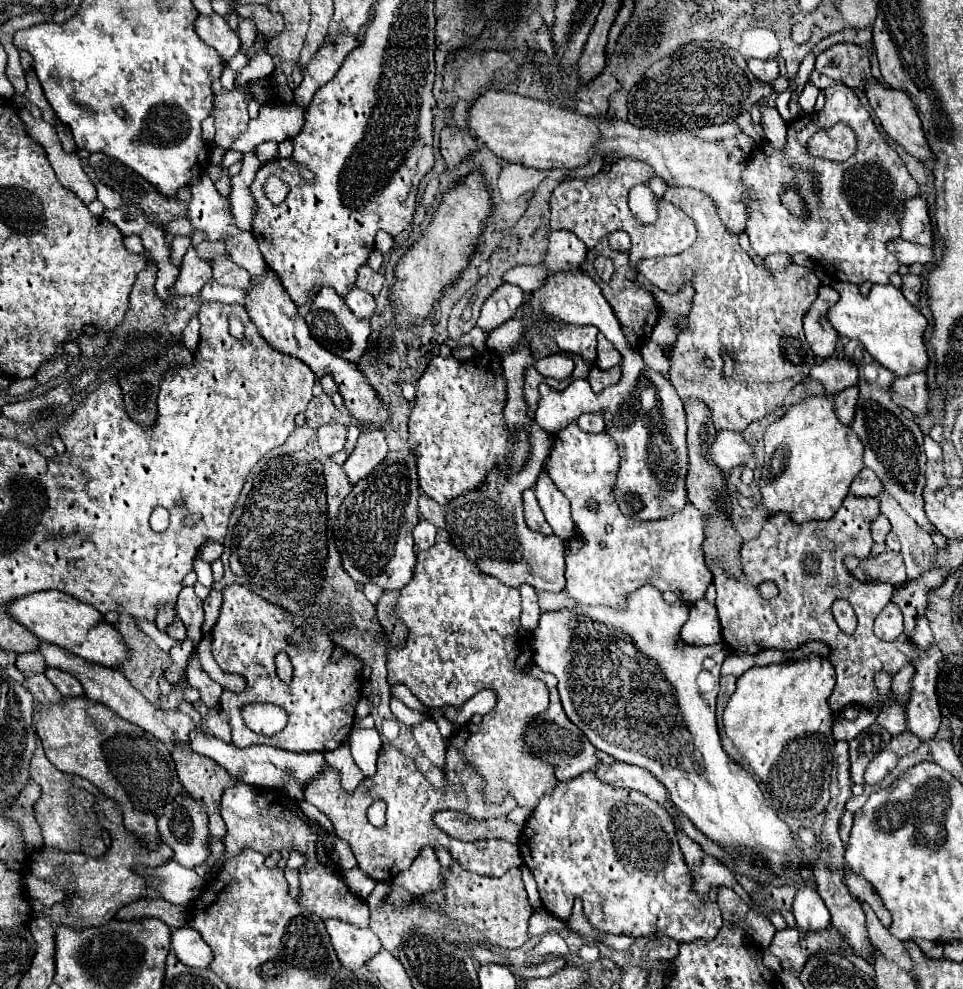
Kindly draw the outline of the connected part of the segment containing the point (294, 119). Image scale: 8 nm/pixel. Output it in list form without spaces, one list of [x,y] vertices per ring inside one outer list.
[[[291,103],[289,105],[261,106],[259,118],[249,122],[245,134],[241,134],[233,142],[233,150],[237,152],[253,152],[257,144],[265,141],[281,143],[293,139],[302,130],[304,109]]]

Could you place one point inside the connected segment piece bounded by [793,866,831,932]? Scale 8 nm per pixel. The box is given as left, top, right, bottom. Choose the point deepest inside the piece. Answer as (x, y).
(811, 915)

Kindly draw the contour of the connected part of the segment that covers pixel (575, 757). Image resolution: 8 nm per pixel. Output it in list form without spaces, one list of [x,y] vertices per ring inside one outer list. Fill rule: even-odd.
[[[534,664],[527,666],[527,671],[533,677],[539,678],[547,684],[550,695],[547,712],[537,716],[537,720],[533,722],[533,728],[529,730],[529,746],[533,748],[533,752],[537,752],[537,756],[541,756],[541,760],[549,760],[555,766],[555,776],[559,782],[567,782],[587,770],[593,770],[599,762],[597,754],[595,754],[597,750],[593,748],[593,744],[589,744],[585,734],[577,726],[573,726],[573,722],[565,716],[565,710],[563,710],[563,706],[559,702],[559,694],[557,694],[557,678],[553,674],[543,672]]]

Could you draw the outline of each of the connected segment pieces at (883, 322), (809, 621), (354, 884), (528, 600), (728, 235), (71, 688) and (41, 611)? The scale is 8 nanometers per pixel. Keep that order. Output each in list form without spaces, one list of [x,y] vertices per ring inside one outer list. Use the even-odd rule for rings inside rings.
[[[837,282],[837,292],[841,294],[839,302],[827,312],[827,322],[837,330],[839,336],[845,336],[845,338],[851,338],[851,340],[859,340],[865,350],[881,364],[885,366],[887,370],[895,372],[897,376],[907,376],[907,374],[913,374],[913,372],[921,372],[925,370],[929,358],[927,358],[927,352],[925,352],[925,344],[923,344],[923,332],[927,328],[927,318],[917,310],[913,308],[901,294],[899,288],[895,288],[893,284],[875,284],[871,288],[871,294],[869,296],[863,296],[859,292],[859,288],[855,284],[849,284],[849,282]]]
[[[847,496],[841,504],[841,508],[835,512],[835,516],[831,520],[825,522],[805,522],[801,526],[793,524],[789,520],[789,516],[785,514],[777,514],[771,516],[763,528],[759,538],[749,540],[741,546],[741,564],[743,564],[743,574],[741,576],[731,576],[727,570],[723,570],[717,562],[707,562],[707,568],[713,574],[713,584],[717,588],[717,614],[719,614],[719,622],[721,622],[721,634],[725,644],[733,650],[733,652],[741,652],[741,654],[757,654],[759,650],[767,650],[767,648],[777,648],[777,650],[797,650],[799,646],[819,640],[825,646],[829,646],[829,662],[835,668],[835,676],[837,676],[837,684],[833,694],[829,696],[829,706],[831,712],[843,712],[845,708],[857,704],[861,708],[871,708],[879,704],[879,692],[875,688],[875,676],[879,672],[887,672],[889,676],[895,676],[905,664],[911,664],[915,668],[915,674],[911,678],[911,692],[907,702],[903,704],[905,708],[905,726],[909,732],[913,732],[919,740],[929,740],[937,734],[939,724],[941,724],[941,710],[939,710],[939,700],[937,700],[937,674],[939,674],[939,660],[943,658],[939,646],[933,642],[929,648],[921,650],[919,646],[915,646],[913,642],[883,642],[877,640],[877,636],[873,634],[873,622],[875,616],[887,606],[887,602],[893,596],[894,586],[889,583],[867,583],[859,582],[857,578],[851,576],[851,572],[845,568],[845,558],[847,556],[855,556],[855,558],[863,558],[869,556],[873,540],[869,536],[869,520],[873,516],[879,514],[877,508],[877,500],[875,498],[855,498],[855,496]],[[763,582],[773,582],[779,588],[779,594],[775,598],[763,598],[757,588]],[[839,598],[849,600],[851,608],[855,610],[857,616],[857,630],[853,634],[845,634],[839,630],[833,614],[831,614],[831,604]]]
[[[357,866],[351,868],[351,870],[347,870],[347,872],[341,872],[341,874],[345,876],[345,882],[349,884],[349,890],[351,890],[353,894],[361,896],[363,900],[373,892],[373,888],[375,888],[375,884],[377,884],[371,876],[367,876],[365,872],[361,872]]]
[[[523,584],[523,586],[519,588],[519,592],[521,592],[521,598],[523,598],[521,626],[533,630],[533,628],[537,626],[539,614],[541,614],[541,610],[539,610],[539,606],[537,606],[537,594],[535,594],[535,590],[533,590],[529,584]]]
[[[669,188],[667,190],[667,196],[665,196],[671,204],[677,204],[683,212],[687,212],[691,218],[693,218],[693,222],[695,222],[695,226],[697,226],[697,240],[695,240],[695,244],[689,248],[689,250],[685,250],[685,252],[681,252],[681,254],[677,254],[677,256],[663,256],[663,258],[649,258],[649,260],[645,260],[645,262],[641,262],[639,266],[637,266],[637,270],[639,270],[639,274],[643,274],[651,284],[655,284],[657,288],[672,294],[672,291],[676,291],[676,289],[680,289],[682,287],[682,282],[685,280],[689,280],[689,282],[693,282],[693,288],[695,288],[695,298],[693,298],[693,306],[691,306],[691,310],[689,310],[689,316],[687,316],[687,324],[689,324],[689,332],[682,332],[678,335],[677,341],[675,343],[675,348],[672,352],[672,356],[670,357],[670,371],[667,373],[667,377],[670,380],[671,384],[675,386],[675,390],[677,390],[677,394],[679,394],[679,398],[683,400],[683,404],[685,402],[689,402],[689,400],[699,400],[699,402],[703,402],[707,408],[709,408],[709,412],[711,412],[711,416],[709,416],[709,420],[711,420],[711,424],[717,428],[717,430],[733,430],[733,432],[743,432],[751,422],[755,422],[755,420],[759,420],[759,418],[765,418],[767,414],[771,414],[771,412],[775,412],[777,408],[781,408],[783,406],[783,400],[785,400],[785,396],[797,386],[797,384],[801,384],[803,380],[807,380],[807,376],[809,376],[809,370],[811,370],[811,366],[815,364],[815,356],[813,356],[813,352],[811,352],[811,348],[809,348],[809,344],[807,344],[807,340],[805,340],[805,336],[803,336],[803,318],[805,318],[805,314],[809,312],[809,308],[811,308],[811,304],[817,300],[817,292],[819,292],[819,286],[821,286],[821,282],[817,280],[817,276],[813,274],[813,270],[809,270],[807,266],[799,266],[799,264],[789,264],[785,270],[769,270],[769,268],[765,268],[763,264],[759,266],[759,264],[755,264],[753,262],[753,258],[739,246],[739,238],[737,238],[737,234],[735,232],[731,232],[731,230],[727,230],[725,228],[725,224],[721,222],[721,218],[719,218],[719,214],[717,214],[717,206],[715,206],[715,202],[707,196],[707,194],[703,194],[703,192],[699,192],[699,190],[693,190],[693,188]],[[721,346],[727,346],[729,350],[731,350],[731,354],[733,354],[733,360],[735,360],[735,374],[731,376],[731,378],[725,378],[721,372],[723,372],[723,360],[721,360]],[[703,358],[709,358],[711,362],[713,362],[713,366],[711,369],[707,369],[703,363]]]
[[[47,668],[45,676],[53,682],[53,686],[63,694],[63,696],[81,696],[83,688],[79,684],[79,680],[75,680],[75,676],[55,670],[55,668]]]
[[[45,590],[45,592],[21,596],[7,606],[7,612],[17,624],[27,628],[37,638],[45,642],[53,642],[59,648],[65,648],[89,662],[97,662],[101,666],[117,666],[123,664],[129,656],[121,640],[121,634],[103,620],[103,614],[65,592]]]

